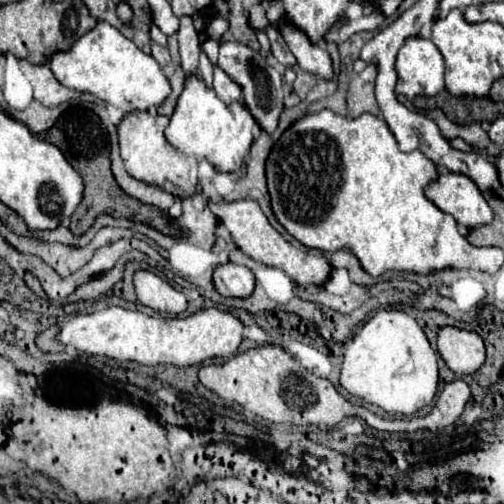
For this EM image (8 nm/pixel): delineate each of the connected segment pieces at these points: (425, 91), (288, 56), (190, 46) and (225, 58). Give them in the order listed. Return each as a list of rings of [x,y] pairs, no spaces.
[[[410,37],[402,49],[398,51],[396,59],[396,71],[398,71],[398,85],[396,93],[412,99],[416,95],[438,95],[444,89],[444,57],[438,51],[438,47],[430,39],[420,39],[420,37]]]
[[[268,27],[268,39],[270,39],[270,43],[272,43],[272,55],[274,55],[282,65],[294,67],[294,65],[296,65],[296,57],[290,53],[290,49],[288,49],[286,41],[282,39],[282,35],[280,35],[276,29]]]
[[[180,17],[180,31],[178,31],[178,43],[180,43],[180,59],[182,59],[182,71],[186,77],[198,73],[198,55],[200,55],[200,41],[198,33],[192,25],[192,17]]]
[[[228,41],[228,43],[220,45],[220,57],[218,57],[216,65],[242,87],[242,101],[244,101],[246,109],[258,121],[258,125],[268,135],[272,135],[278,127],[278,119],[284,109],[284,93],[282,93],[280,73],[274,67],[270,67],[260,53],[256,53],[254,49],[242,45],[242,43],[236,43],[236,41]]]

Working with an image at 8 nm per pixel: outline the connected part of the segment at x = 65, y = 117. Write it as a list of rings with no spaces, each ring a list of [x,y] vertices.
[[[68,107],[60,115],[56,125],[44,133],[44,139],[48,143],[54,143],[66,155],[66,161],[84,179],[84,199],[70,219],[70,231],[76,237],[84,235],[94,225],[96,217],[102,213],[112,215],[112,217],[124,217],[124,219],[130,219],[132,223],[144,223],[144,225],[148,225],[148,227],[152,227],[164,235],[176,237],[176,239],[180,237],[180,231],[174,231],[172,219],[166,213],[162,213],[158,207],[144,205],[144,203],[128,197],[118,187],[118,183],[114,181],[114,175],[110,171],[110,139],[108,139],[106,127],[102,125],[102,121],[96,117],[94,111],[90,111],[86,107]]]

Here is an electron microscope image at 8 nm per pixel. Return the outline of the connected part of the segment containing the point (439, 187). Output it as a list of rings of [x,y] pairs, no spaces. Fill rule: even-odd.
[[[460,173],[440,175],[426,187],[426,197],[468,229],[486,225],[494,219],[492,209],[476,183]]]

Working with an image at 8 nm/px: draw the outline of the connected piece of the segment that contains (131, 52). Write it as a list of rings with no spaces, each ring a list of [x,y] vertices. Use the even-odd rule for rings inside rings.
[[[98,23],[90,33],[80,37],[70,51],[54,53],[48,67],[64,87],[92,93],[98,99],[124,109],[126,113],[160,107],[172,91],[170,81],[162,73],[156,59],[140,51],[130,39],[108,23]]]

